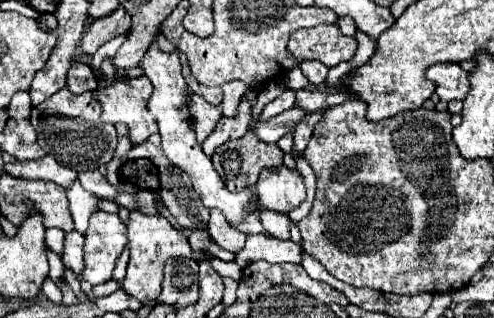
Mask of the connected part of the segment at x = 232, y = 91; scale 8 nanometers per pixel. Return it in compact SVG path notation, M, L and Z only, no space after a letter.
M231 81L223 84L223 104L221 104L221 112L225 118L233 118L235 112L237 112L237 106L239 106L239 98L243 94L243 89L248 86L239 81Z

